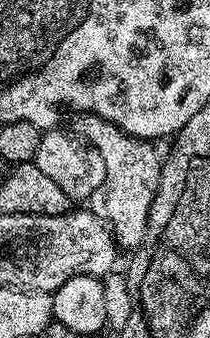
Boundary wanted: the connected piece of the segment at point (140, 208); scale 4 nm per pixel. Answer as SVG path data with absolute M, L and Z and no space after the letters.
M79 113L75 118L75 133L95 148L106 170L102 184L86 199L87 207L92 214L107 223L121 249L135 250L145 236L150 205L156 195L163 166L161 155L158 156L151 141L130 137L97 114Z

